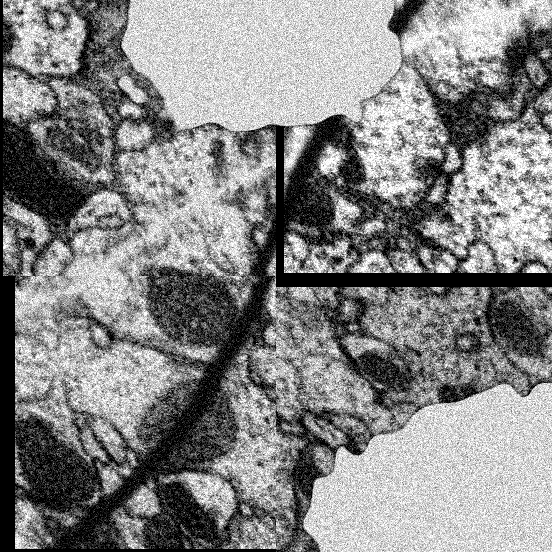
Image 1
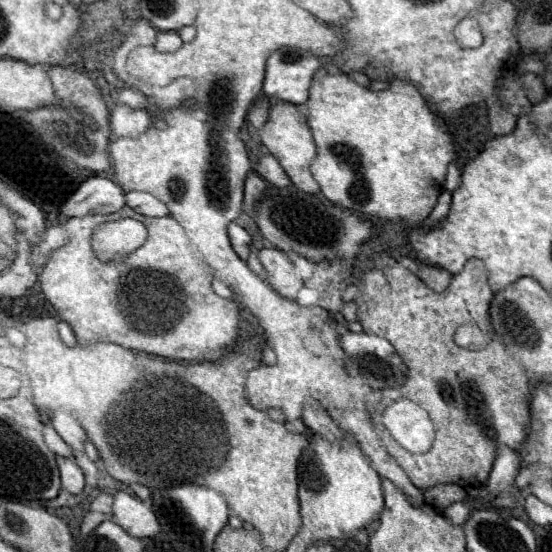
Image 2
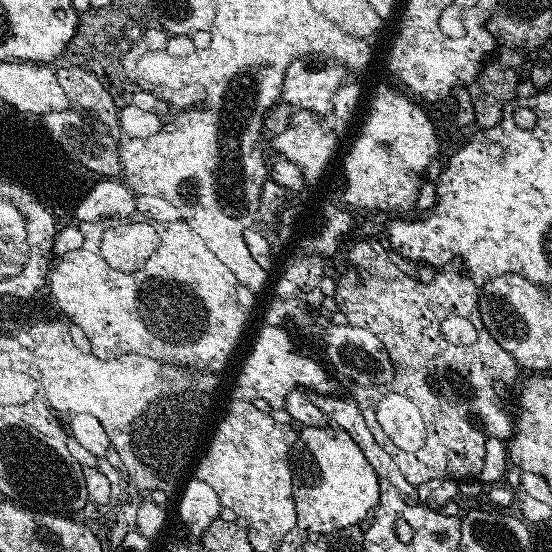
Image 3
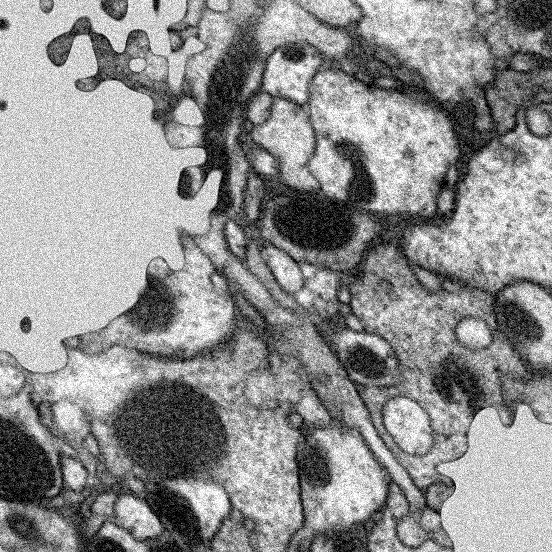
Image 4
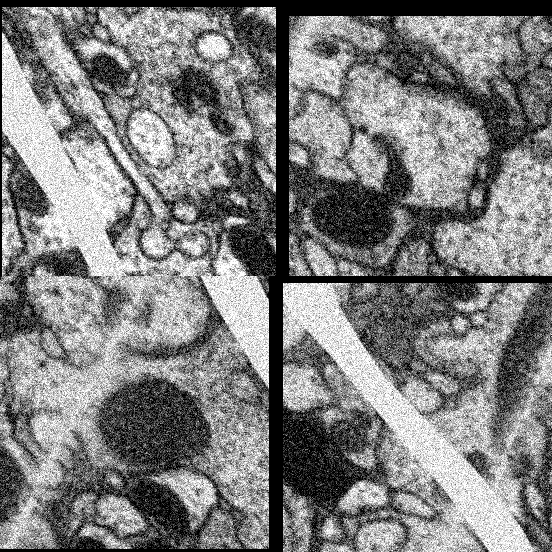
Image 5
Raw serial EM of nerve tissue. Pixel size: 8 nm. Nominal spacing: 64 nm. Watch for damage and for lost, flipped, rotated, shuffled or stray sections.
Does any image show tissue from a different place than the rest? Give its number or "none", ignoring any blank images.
none

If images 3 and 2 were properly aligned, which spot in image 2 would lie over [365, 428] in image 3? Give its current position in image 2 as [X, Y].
[372, 431]

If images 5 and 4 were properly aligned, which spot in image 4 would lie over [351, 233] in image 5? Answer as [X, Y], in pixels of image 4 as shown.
[314, 239]

